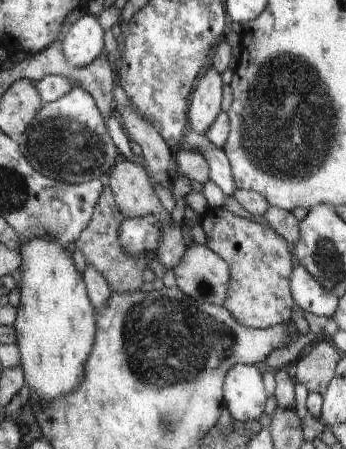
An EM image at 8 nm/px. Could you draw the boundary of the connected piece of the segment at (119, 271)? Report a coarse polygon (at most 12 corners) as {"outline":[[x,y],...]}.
{"outline":[[111,187],[75,246],[113,293],[142,288],[156,256],[131,257]]}

